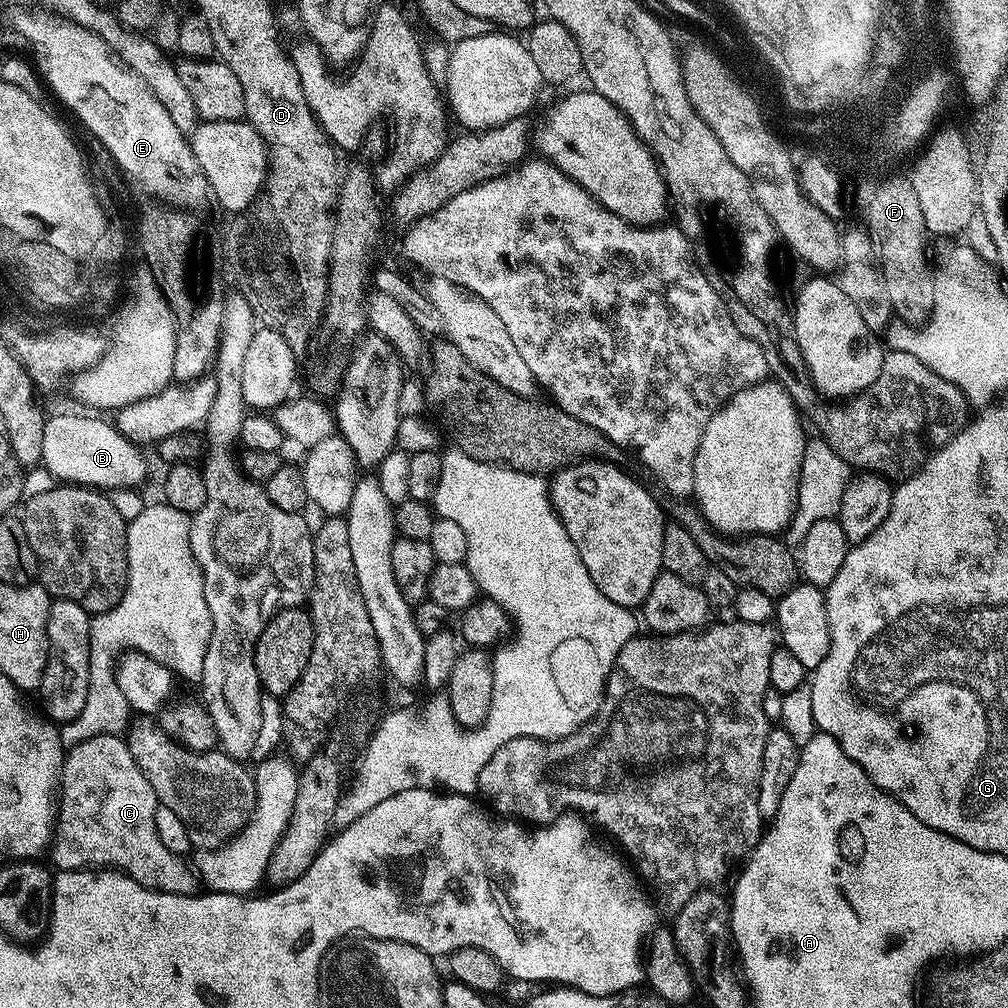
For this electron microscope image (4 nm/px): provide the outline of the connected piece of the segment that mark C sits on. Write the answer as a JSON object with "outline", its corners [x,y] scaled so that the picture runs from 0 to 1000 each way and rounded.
{"outline":[[[118,729],[94,730],[80,738],[70,739],[66,743],[63,759],[60,765],[58,805],[54,832],[50,838],[53,857],[51,860],[62,865],[78,865],[80,861],[114,862],[133,871],[133,875],[137,875],[142,881],[178,889],[195,888],[200,874],[194,868],[193,860],[184,850],[165,843],[155,822],[156,801],[153,780],[145,776],[145,768],[141,768],[137,756],[133,756],[126,733]]]}

